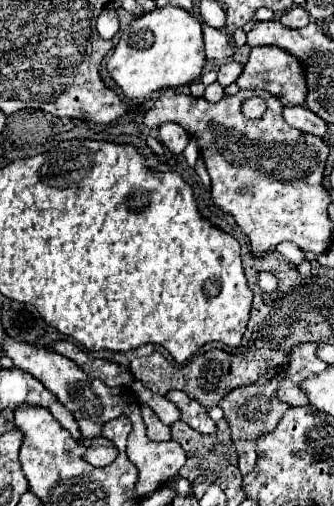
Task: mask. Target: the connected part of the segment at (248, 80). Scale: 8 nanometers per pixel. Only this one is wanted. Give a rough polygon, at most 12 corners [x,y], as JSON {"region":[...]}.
{"region":[[254,47],[240,89],[304,105],[302,63],[286,49]]}

